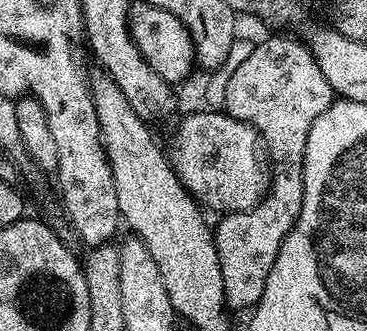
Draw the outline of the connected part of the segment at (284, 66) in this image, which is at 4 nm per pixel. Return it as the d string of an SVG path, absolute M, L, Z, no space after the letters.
M288 33L269 35L272 35L269 39L259 40L255 44L253 53L231 74L230 83L226 86L224 111L260 132L267 158L270 160L270 182L263 201L249 211L225 214L221 218L224 220L214 227L216 252L224 282L224 302L233 312L240 311L243 307L255 308L262 297L262 289L266 289L266 277L270 277L270 269L274 269L274 261L278 257L278 251L282 249L282 241L290 233L294 221L298 221L298 213L302 209L304 154L310 125L314 125L314 121L322 117L322 113L326 113L326 109L334 101L330 81L322 77L322 69L318 69L318 61L312 56L307 42L299 43L298 40L291 39Z

